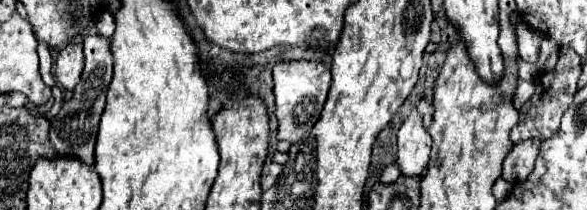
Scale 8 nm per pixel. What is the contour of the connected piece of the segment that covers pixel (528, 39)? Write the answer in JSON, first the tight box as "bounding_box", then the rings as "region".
{"bounding_box":[517,24,543,64],"region":[[[519,24],[517,28],[517,42],[519,42],[519,56],[525,62],[535,64],[539,56],[539,46],[541,46],[543,36],[539,32],[533,32],[533,28],[527,28],[525,24]]]}

